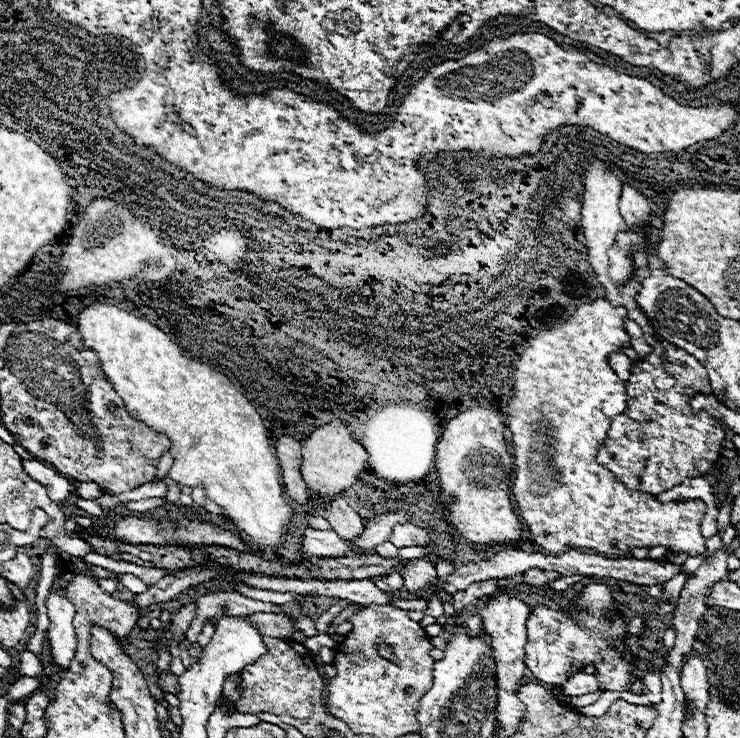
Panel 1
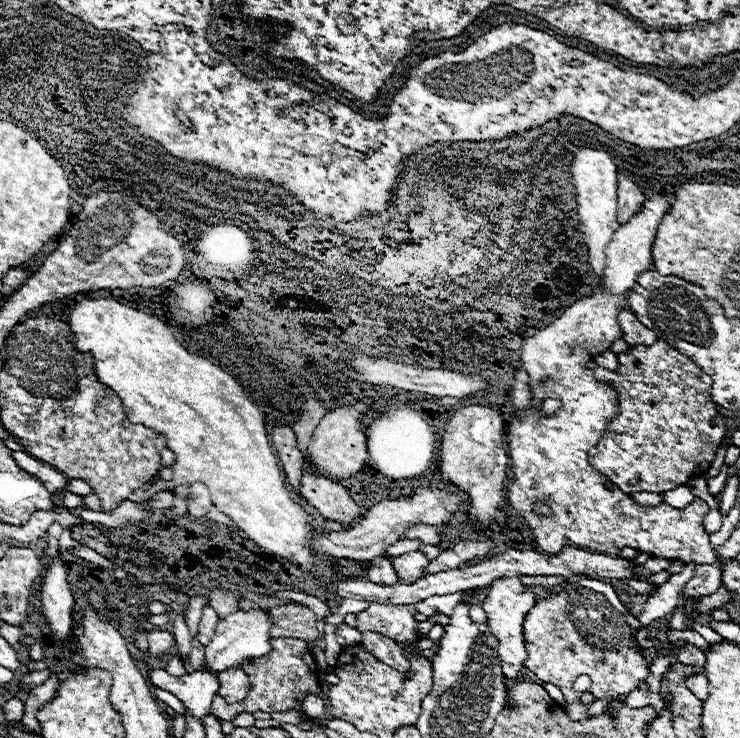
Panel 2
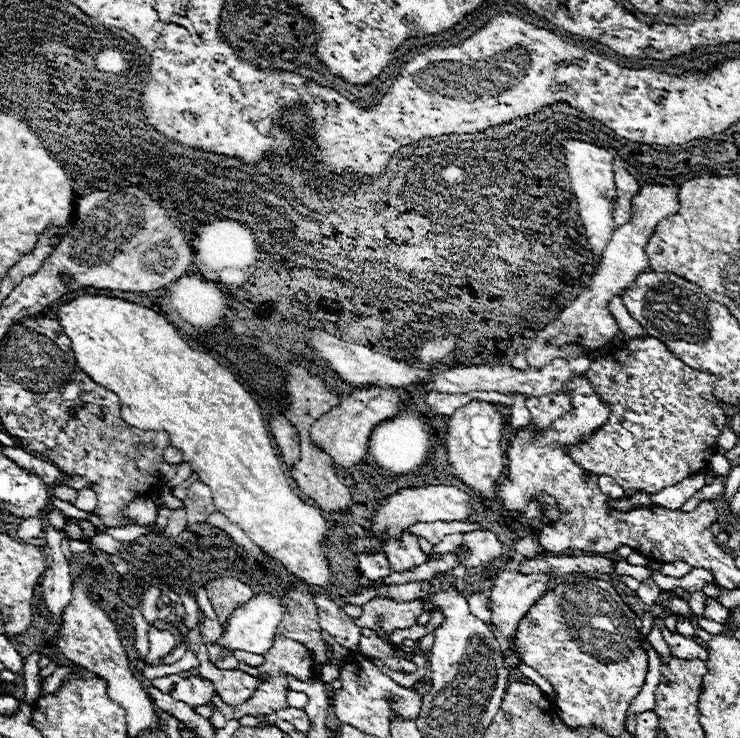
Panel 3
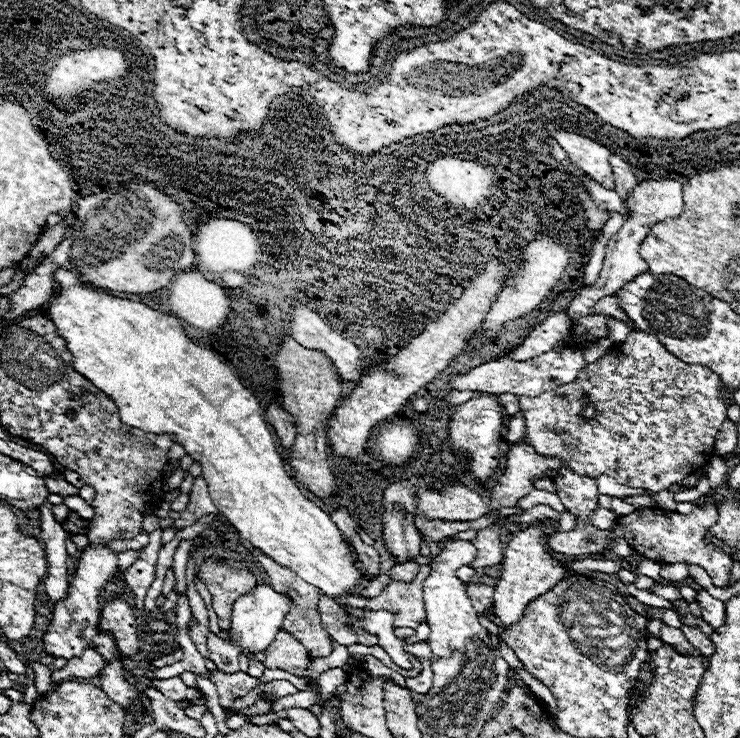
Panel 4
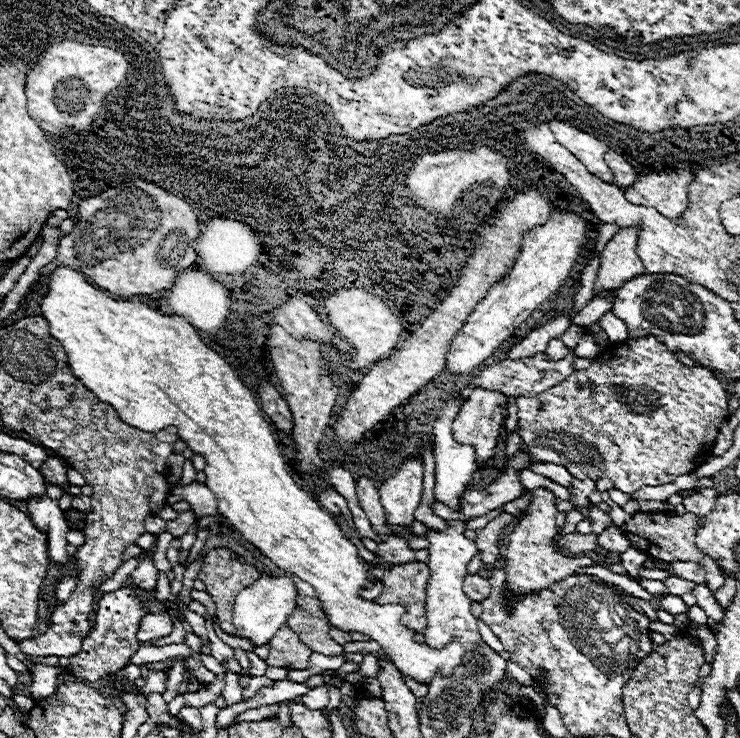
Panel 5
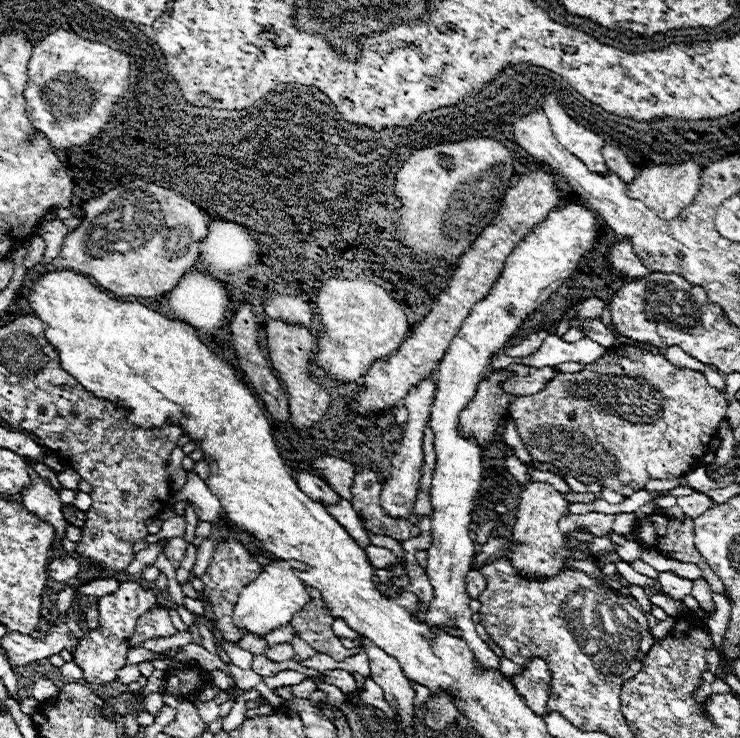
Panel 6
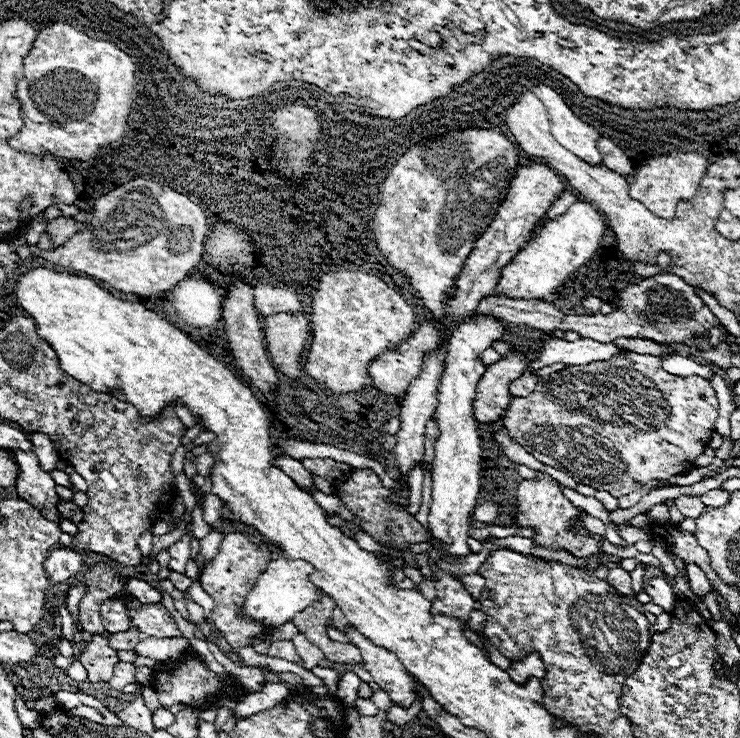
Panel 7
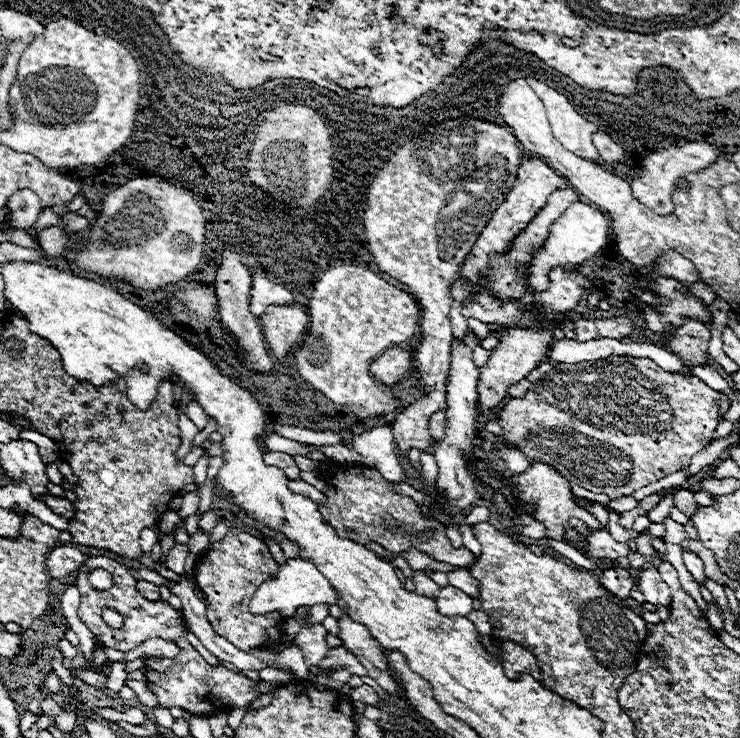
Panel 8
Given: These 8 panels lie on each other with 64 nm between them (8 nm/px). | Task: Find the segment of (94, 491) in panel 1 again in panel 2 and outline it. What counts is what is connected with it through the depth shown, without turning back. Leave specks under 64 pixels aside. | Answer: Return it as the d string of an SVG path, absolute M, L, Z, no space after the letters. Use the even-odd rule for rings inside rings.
M80 478L68 480L68 490L74 492L74 494L78 494L78 496L86 496L86 494L92 492L92 488L88 486L88 482L86 480L80 480Z

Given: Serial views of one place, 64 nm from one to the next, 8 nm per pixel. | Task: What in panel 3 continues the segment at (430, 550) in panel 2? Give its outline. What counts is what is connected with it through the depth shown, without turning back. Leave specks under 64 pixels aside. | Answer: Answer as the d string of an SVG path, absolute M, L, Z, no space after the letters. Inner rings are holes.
M462 533L446 535L437 545L433 546L430 554L451 552L453 548L462 544L463 536L464 534Z

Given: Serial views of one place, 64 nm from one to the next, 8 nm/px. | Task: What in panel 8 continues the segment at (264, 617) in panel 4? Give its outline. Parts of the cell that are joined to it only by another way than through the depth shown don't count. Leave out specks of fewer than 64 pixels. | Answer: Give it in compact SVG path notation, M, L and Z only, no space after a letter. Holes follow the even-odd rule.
M286 560L284 566L278 566L278 576L262 586L258 586L256 594L250 602L250 612L266 614L270 610L278 610L282 616L290 618L298 606L314 606L314 604L338 604L340 596L330 586L330 582L318 572L312 560Z

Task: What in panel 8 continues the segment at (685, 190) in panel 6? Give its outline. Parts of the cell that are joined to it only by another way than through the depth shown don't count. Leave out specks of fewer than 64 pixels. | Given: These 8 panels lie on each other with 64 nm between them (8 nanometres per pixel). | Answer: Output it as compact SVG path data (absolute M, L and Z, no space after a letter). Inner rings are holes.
M690 142L690 144L680 144L680 146L672 146L668 150L660 148L651 152L650 156L644 160L644 170L642 176L636 178L636 186L632 186L634 190L634 198L638 198L638 202L643 203L655 213L666 216L674 212L674 204L672 204L672 186L688 172L700 172L706 166L710 166L714 160L718 160L718 150L714 144L708 142Z

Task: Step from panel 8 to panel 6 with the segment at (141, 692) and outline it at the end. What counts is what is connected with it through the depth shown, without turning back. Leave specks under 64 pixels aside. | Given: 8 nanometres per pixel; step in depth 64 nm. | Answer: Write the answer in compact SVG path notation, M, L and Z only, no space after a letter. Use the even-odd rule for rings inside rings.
M152 692L152 694L148 694L146 698L144 698L144 706L146 706L146 710L150 712L150 714L158 714L158 710L164 706L164 702L162 702L162 694L158 694L158 692Z

